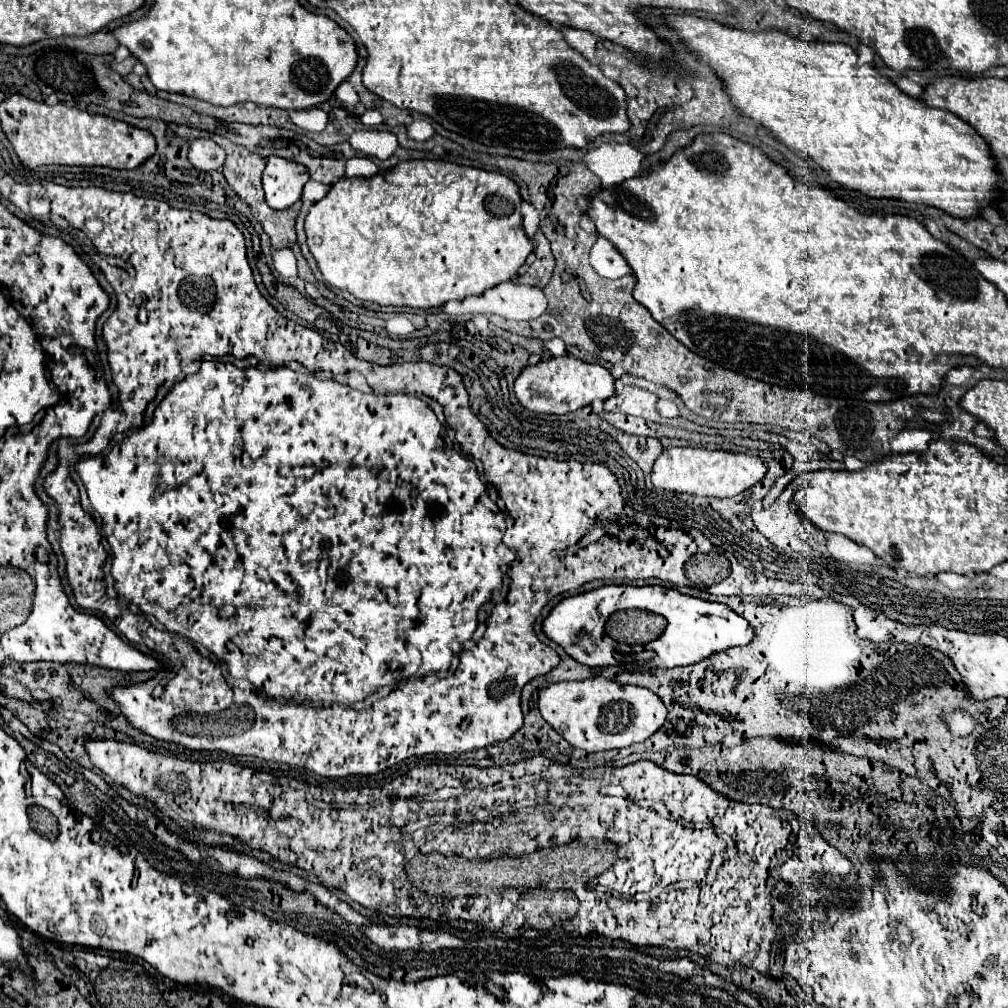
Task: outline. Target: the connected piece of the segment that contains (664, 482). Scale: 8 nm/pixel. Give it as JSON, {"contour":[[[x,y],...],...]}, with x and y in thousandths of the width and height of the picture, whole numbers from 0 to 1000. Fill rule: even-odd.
{"contour":[[[664,443],[664,445],[658,445],[658,449],[652,453],[646,467],[646,477],[650,483],[662,485],[662,487],[715,495],[715,493],[729,493],[737,489],[739,485],[755,477],[759,469],[761,469],[761,461],[747,451],[725,449],[725,447],[705,447],[705,445],[691,445],[691,443]],[[672,445],[689,445],[689,447],[672,447]]]}

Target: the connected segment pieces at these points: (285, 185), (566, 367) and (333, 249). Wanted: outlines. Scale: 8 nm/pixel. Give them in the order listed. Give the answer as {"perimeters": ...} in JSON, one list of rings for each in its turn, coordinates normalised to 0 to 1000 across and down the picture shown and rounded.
{"perimeters":[[[[265,156],[261,170],[263,199],[271,207],[285,207],[299,197],[299,188],[307,180],[303,164],[289,162],[279,156]]],[[[559,352],[547,354],[543,358],[535,358],[533,362],[525,362],[511,378],[511,394],[513,398],[531,410],[564,410],[572,408],[588,398],[604,396],[610,390],[610,376],[598,362],[580,360],[572,354]]],[[[416,158],[416,160],[398,160],[394,166],[374,172],[372,176],[360,178],[336,178],[332,184],[328,184],[326,191],[309,203],[305,217],[303,217],[303,231],[305,231],[305,243],[309,253],[314,259],[316,269],[320,271],[320,277],[334,287],[342,287],[354,297],[360,299],[370,299],[376,303],[402,303],[402,305],[436,305],[447,297],[461,297],[465,293],[477,293],[481,287],[487,287],[499,279],[505,279],[513,273],[513,267],[521,261],[525,251],[529,249],[529,243],[525,235],[519,229],[517,221],[517,209],[515,209],[515,186],[509,178],[505,178],[499,172],[485,172],[473,166],[461,166],[461,164],[451,164],[445,160],[438,158]]]]}

